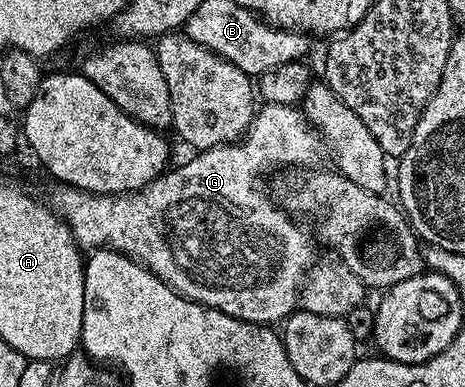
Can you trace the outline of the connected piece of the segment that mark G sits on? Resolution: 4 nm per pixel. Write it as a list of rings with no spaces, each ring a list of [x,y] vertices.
[[[262,103],[257,108],[254,120],[250,122],[244,138],[236,143],[225,143],[219,147],[208,147],[197,152],[195,159],[187,161],[183,167],[167,170],[165,173],[152,180],[147,187],[141,187],[139,191],[127,191],[124,195],[93,195],[87,191],[82,191],[78,187],[67,187],[65,185],[55,186],[55,191],[48,198],[49,206],[62,220],[70,226],[70,232],[74,235],[74,241],[79,248],[87,249],[109,249],[111,251],[121,251],[135,263],[147,267],[160,281],[164,281],[170,286],[171,292],[183,295],[186,299],[191,299],[193,303],[201,303],[204,307],[211,307],[220,313],[232,316],[233,319],[240,319],[243,323],[257,323],[259,325],[278,325],[290,315],[294,314],[300,303],[300,296],[306,281],[307,274],[311,267],[315,266],[314,247],[310,244],[311,236],[301,231],[295,220],[291,219],[281,206],[272,198],[268,190],[268,179],[266,174],[269,171],[277,172],[279,169],[306,169],[320,151],[320,139],[310,122],[297,106],[276,105],[275,103]]]

